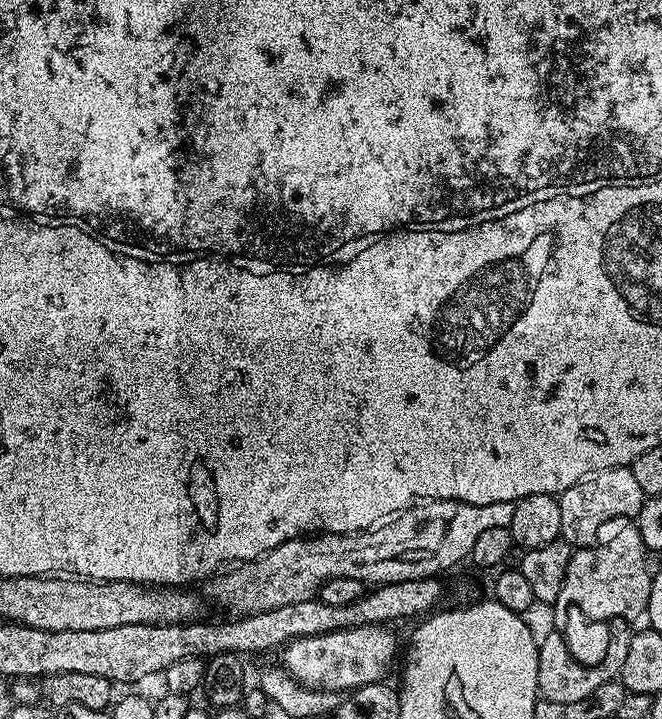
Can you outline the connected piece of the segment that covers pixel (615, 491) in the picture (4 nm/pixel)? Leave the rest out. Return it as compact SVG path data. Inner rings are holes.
M625 466L623 468L604 468L601 472L593 472L586 479L578 481L574 486L559 493L558 499L562 510L561 537L567 544L571 544L573 549L577 549L591 548L598 538L598 530L606 522L623 516L629 518L639 516L646 497L642 486L638 486L638 481L635 480L631 467Z

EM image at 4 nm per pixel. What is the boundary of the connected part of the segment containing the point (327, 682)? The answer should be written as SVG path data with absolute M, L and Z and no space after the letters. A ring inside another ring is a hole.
M372 624L292 639L283 649L282 668L300 685L329 694L381 683L396 656L396 636L390 629L383 624Z

